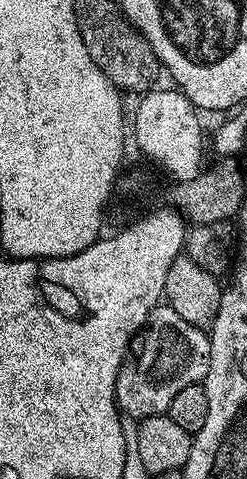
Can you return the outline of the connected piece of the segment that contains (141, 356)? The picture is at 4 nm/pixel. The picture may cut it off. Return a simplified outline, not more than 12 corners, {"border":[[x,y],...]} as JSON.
{"border":[[158,304],[116,380],[125,418],[201,384],[209,334]]}

